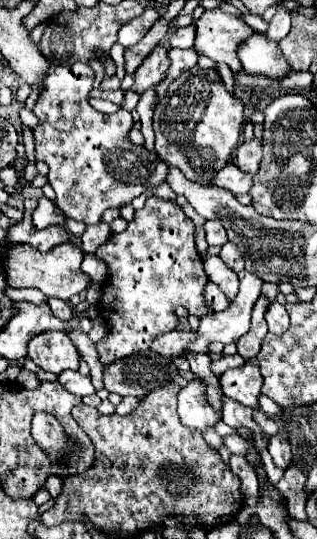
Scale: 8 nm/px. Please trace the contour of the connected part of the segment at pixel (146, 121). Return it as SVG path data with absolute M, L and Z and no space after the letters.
M152 87L152 89L148 89L148 91L141 96L136 106L136 110L140 116L140 130L142 135L144 135L144 145L142 145L142 147L148 149L148 151L154 149L153 107L156 103L156 87Z

